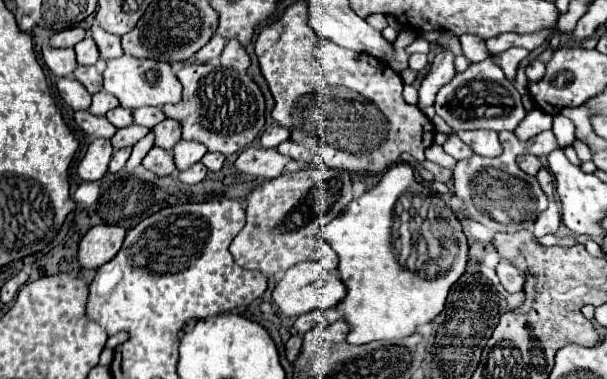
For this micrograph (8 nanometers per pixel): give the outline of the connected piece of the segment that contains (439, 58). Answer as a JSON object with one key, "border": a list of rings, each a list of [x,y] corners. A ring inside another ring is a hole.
{"border":[[[442,47],[440,53],[436,55],[436,59],[432,61],[432,67],[430,67],[428,75],[422,81],[422,87],[418,91],[418,97],[420,97],[418,107],[424,109],[424,107],[434,105],[434,97],[436,97],[438,89],[442,85],[446,85],[454,75],[456,75],[454,53],[450,53],[446,47]]]}

